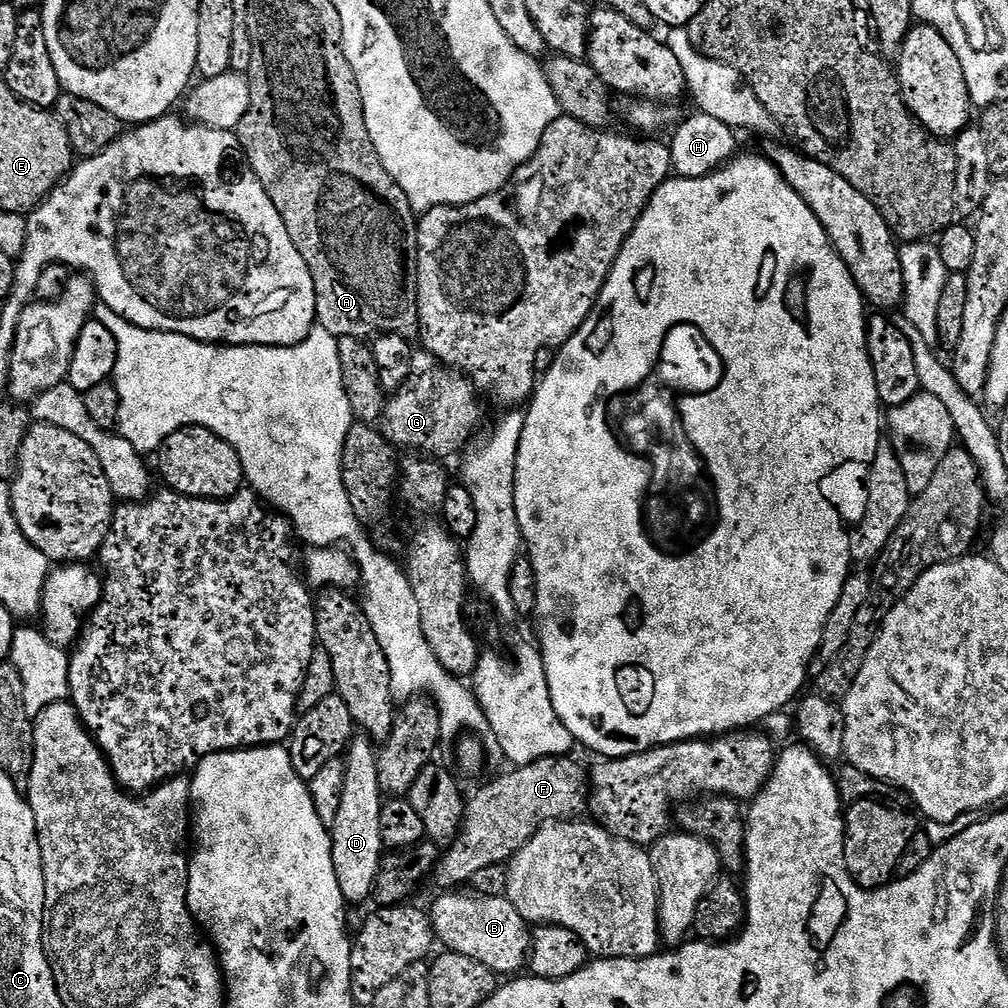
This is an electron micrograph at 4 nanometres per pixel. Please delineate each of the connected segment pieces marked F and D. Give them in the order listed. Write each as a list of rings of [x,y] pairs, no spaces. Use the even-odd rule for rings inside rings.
[[[551,756],[545,760],[539,760],[533,764],[521,764],[519,766],[513,767],[512,772],[508,772],[505,776],[500,776],[497,780],[492,780],[489,782],[485,788],[480,788],[476,793],[473,794],[472,800],[467,801],[466,807],[464,809],[464,822],[459,828],[459,836],[456,837],[455,843],[447,849],[440,857],[440,865],[436,868],[436,874],[434,877],[434,884],[442,888],[440,890],[456,890],[461,886],[459,884],[467,885],[471,882],[475,876],[478,874],[478,870],[485,870],[488,866],[494,866],[495,864],[507,865],[508,861],[516,855],[518,850],[522,850],[522,846],[526,846],[526,842],[530,842],[530,838],[534,838],[534,834],[538,829],[544,827],[546,824],[554,824],[557,822],[568,822],[573,818],[580,818],[583,812],[587,813],[590,808],[590,776],[587,771],[583,772],[578,765],[572,761],[572,758],[568,756]]]
[[[356,738],[346,753],[346,782],[338,822],[331,825],[332,857],[338,874],[338,886],[349,905],[360,904],[376,891],[380,862],[386,855],[382,842],[382,789],[378,778],[378,748],[371,739]]]

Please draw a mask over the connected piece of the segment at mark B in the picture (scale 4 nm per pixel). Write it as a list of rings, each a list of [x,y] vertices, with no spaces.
[[[462,892],[442,894],[433,908],[430,908],[430,919],[437,941],[439,943],[441,941],[444,944],[442,946],[449,951],[468,956],[472,960],[478,960],[498,976],[503,975],[503,972],[519,973],[521,971],[519,968],[523,969],[527,965],[528,954],[532,950],[532,932],[528,921],[522,918],[522,914],[518,914],[518,910],[514,910],[514,906],[506,898],[469,895],[464,896]]]

